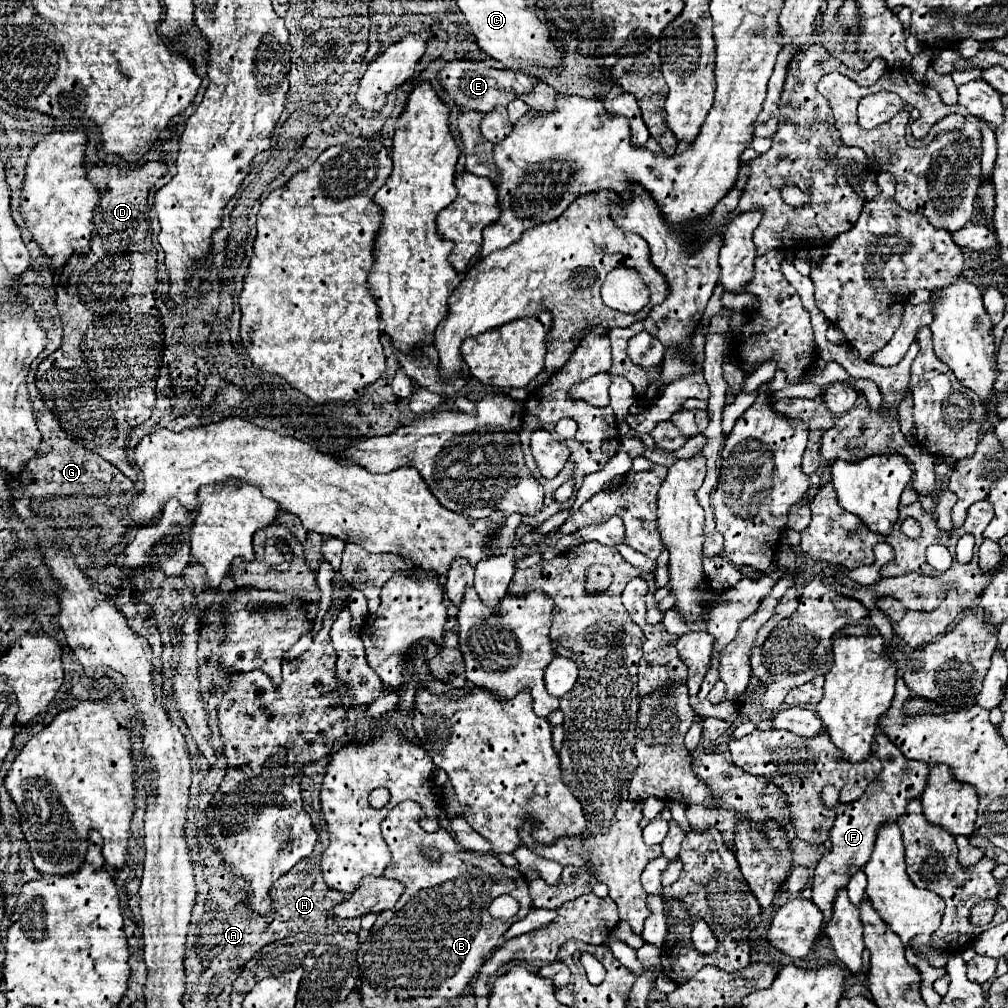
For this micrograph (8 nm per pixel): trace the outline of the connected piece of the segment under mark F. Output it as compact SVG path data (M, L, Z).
M878 731L876 735L876 757L882 761L882 771L878 777L868 785L864 795L854 803L842 803L838 807L838 817L834 821L834 827L830 831L832 849L828 855L824 855L814 871L812 879L812 901L818 905L818 909L824 913L824 921L832 915L832 903L836 897L836 891L846 887L850 875L856 871L852 867L864 867L870 859L870 853L874 849L874 841L878 835L878 829L886 823L894 823L906 809L908 801L914 797L920 797L928 783L930 765L924 765L924 761L908 761L892 741L888 741L888 735Z

